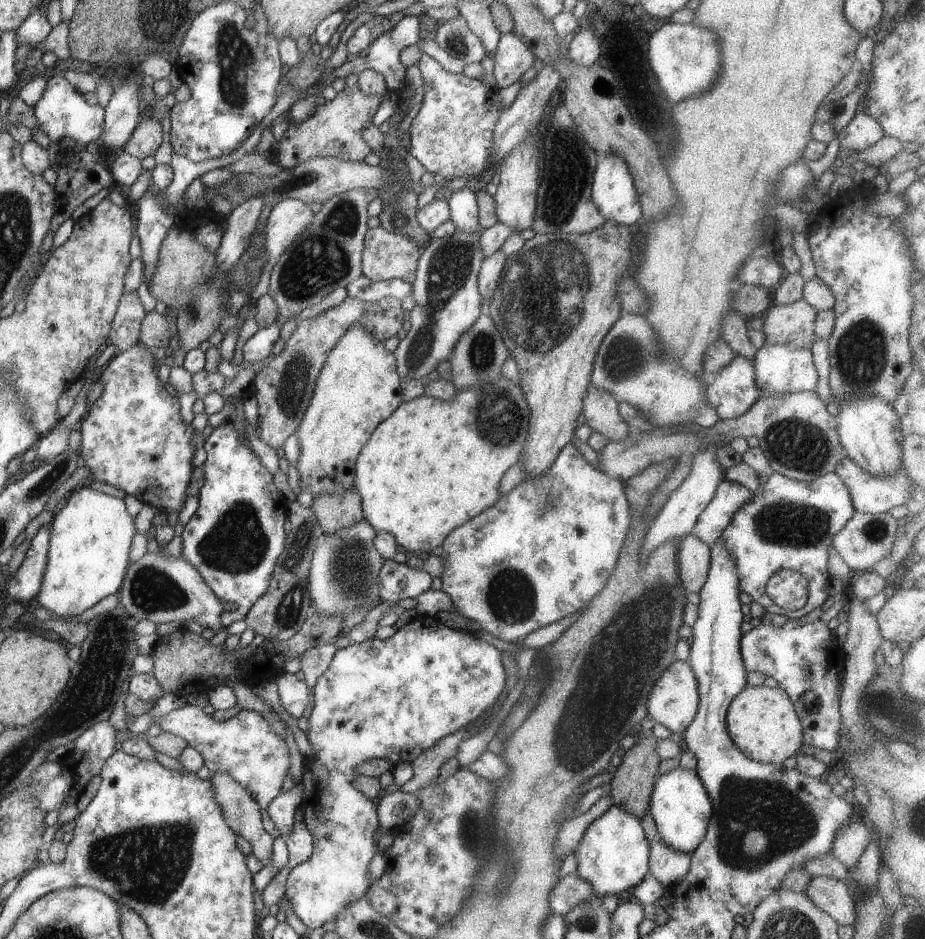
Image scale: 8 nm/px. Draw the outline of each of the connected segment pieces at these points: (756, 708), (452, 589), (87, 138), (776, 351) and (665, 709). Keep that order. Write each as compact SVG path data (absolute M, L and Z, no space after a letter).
M746 687L729 704L726 730L742 756L759 763L780 764L793 755L802 743L802 729L790 699L778 689Z
M570 442L559 452L550 468L547 468L540 476L537 476L531 481L522 482L509 492L501 496L490 508L484 509L480 514L471 518L468 522L460 525L458 528L451 530L447 537L443 540L441 546L441 570L440 592L443 592L447 599L450 601L450 606L454 612L461 615L471 622L476 622L481 630L485 631L487 635L498 638L501 641L514 642L522 639L529 632L534 632L535 628L539 626L547 626L567 614L573 614L575 610L579 610L595 592L599 592L615 564L621 540L627 532L627 524L630 524L630 510L628 502L622 492L623 482L617 479L608 478L597 469L589 465L582 457L581 454L571 446Z
M53 76L46 80L44 92L32 108L37 123L37 128L33 130L44 134L49 139L49 144L69 140L86 147L91 142L100 139L104 108L98 104L89 105L84 100L84 96L61 76Z
M765 343L757 349L752 361L756 386L760 396L767 393L795 393L814 391L818 377L811 357L810 348L790 348L783 343Z
M674 660L672 664L660 675L649 692L646 703L648 715L655 723L663 725L671 733L682 733L687 729L695 717L699 703L698 687L695 676L685 662Z

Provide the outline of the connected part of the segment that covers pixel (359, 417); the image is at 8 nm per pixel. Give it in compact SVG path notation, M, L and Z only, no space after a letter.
M352 325L348 332L345 332L344 336L341 336L341 339L334 345L334 348L329 352L329 355L326 357L325 363L317 376L317 381L314 387L314 394L312 395L311 401L299 422L298 428L295 430L296 440L298 443L299 455L296 458L294 463L295 470L297 471L297 476L299 476L299 489L300 493L307 493L311 495L312 500L320 495L328 496L340 496L343 495L346 491L354 488L355 481L355 462L361 448L367 443L367 440L371 437L373 430L379 425L385 418L388 418L391 415L391 412L400 406L403 402L403 398L399 393L400 377L398 376L396 370L396 361L395 356L392 353L389 353L383 347L383 341L376 340L372 338L360 325Z

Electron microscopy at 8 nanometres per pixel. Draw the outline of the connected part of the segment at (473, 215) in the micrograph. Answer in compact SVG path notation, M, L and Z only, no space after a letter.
M471 186L455 190L453 193L445 193L443 198L448 205L448 216L455 229L479 231L480 234L483 232L478 226L476 193Z

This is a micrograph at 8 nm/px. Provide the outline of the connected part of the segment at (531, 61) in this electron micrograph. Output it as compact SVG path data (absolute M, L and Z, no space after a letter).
M512 32L500 37L492 59L495 61L493 78L497 88L509 87L521 77L531 74L538 66L528 47Z

